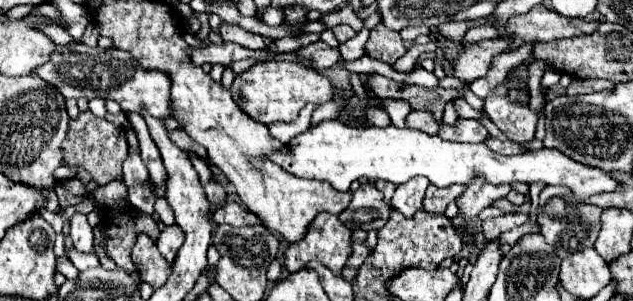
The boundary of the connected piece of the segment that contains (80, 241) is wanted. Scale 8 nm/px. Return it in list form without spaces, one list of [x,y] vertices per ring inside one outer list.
[[[76,213],[70,219],[70,237],[76,251],[82,251],[82,253],[94,251],[94,233],[92,233],[92,227],[88,225],[86,215]]]

